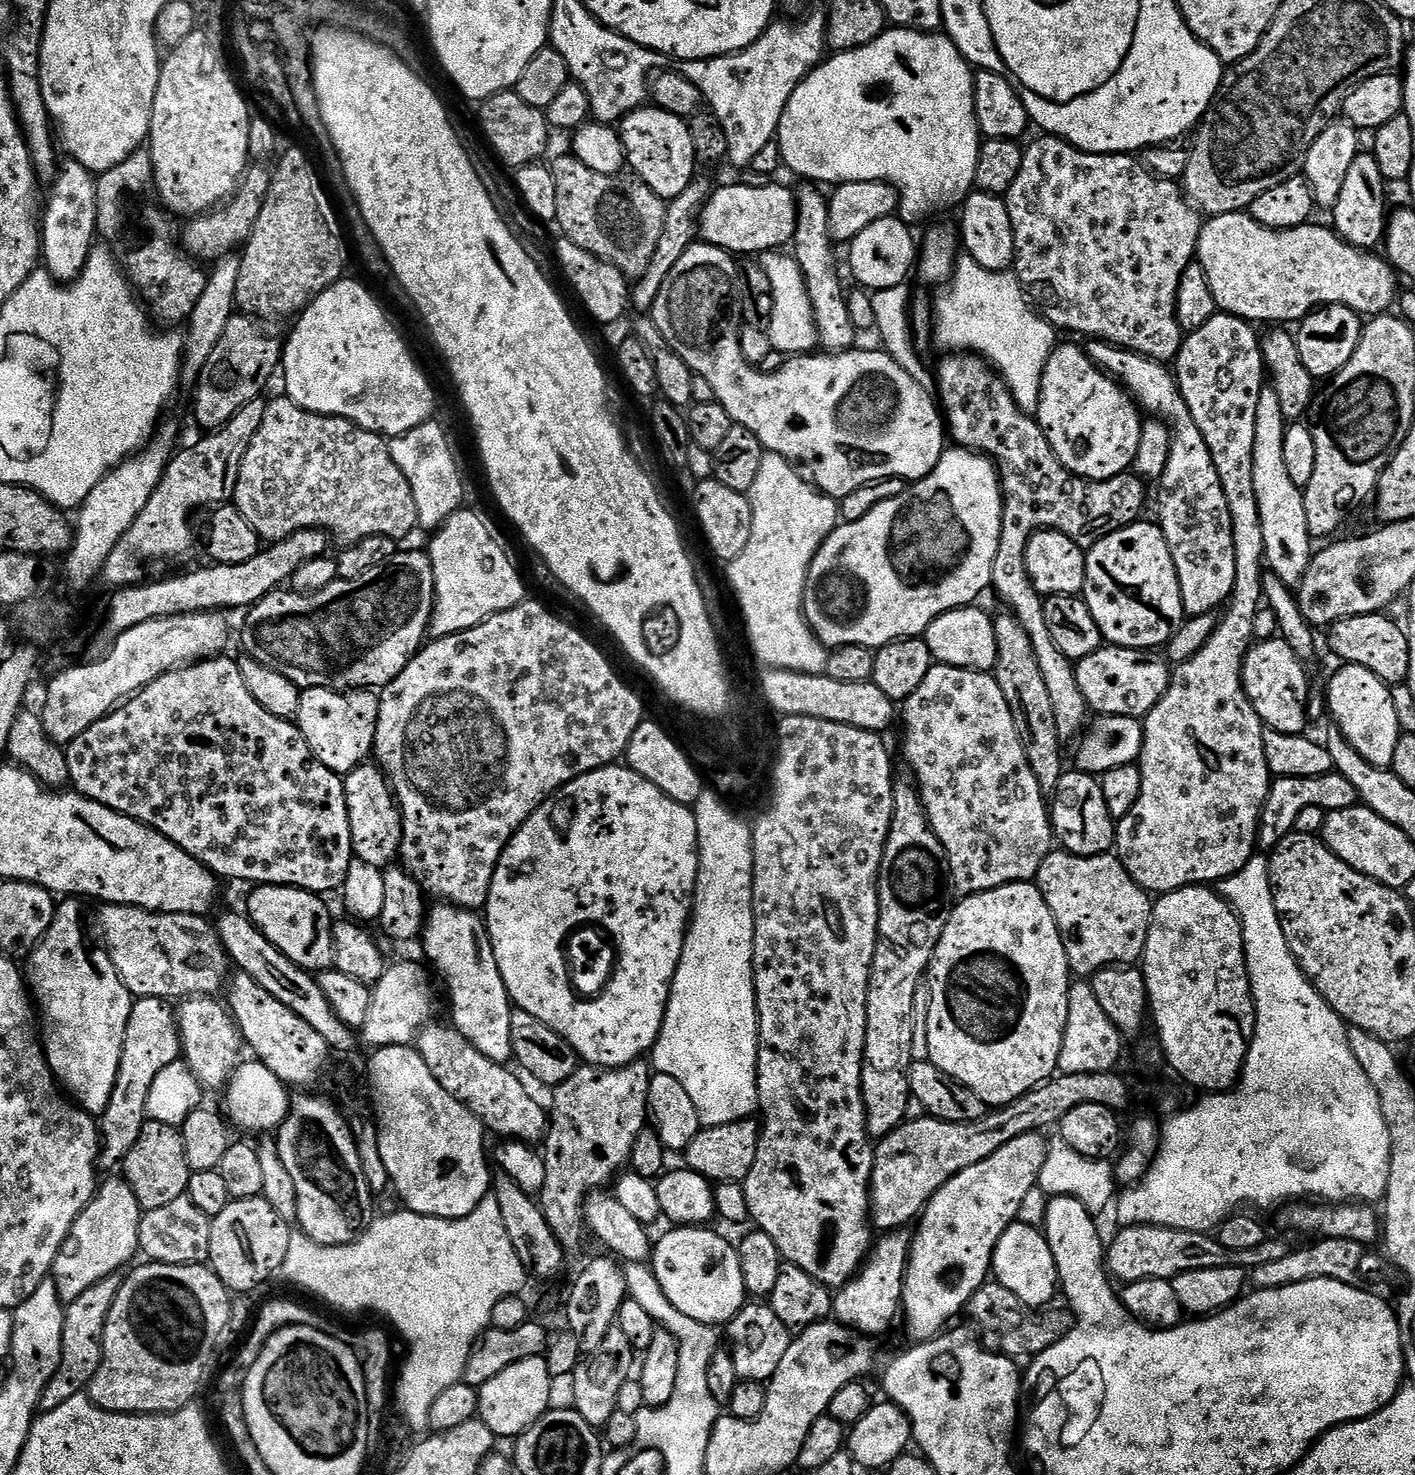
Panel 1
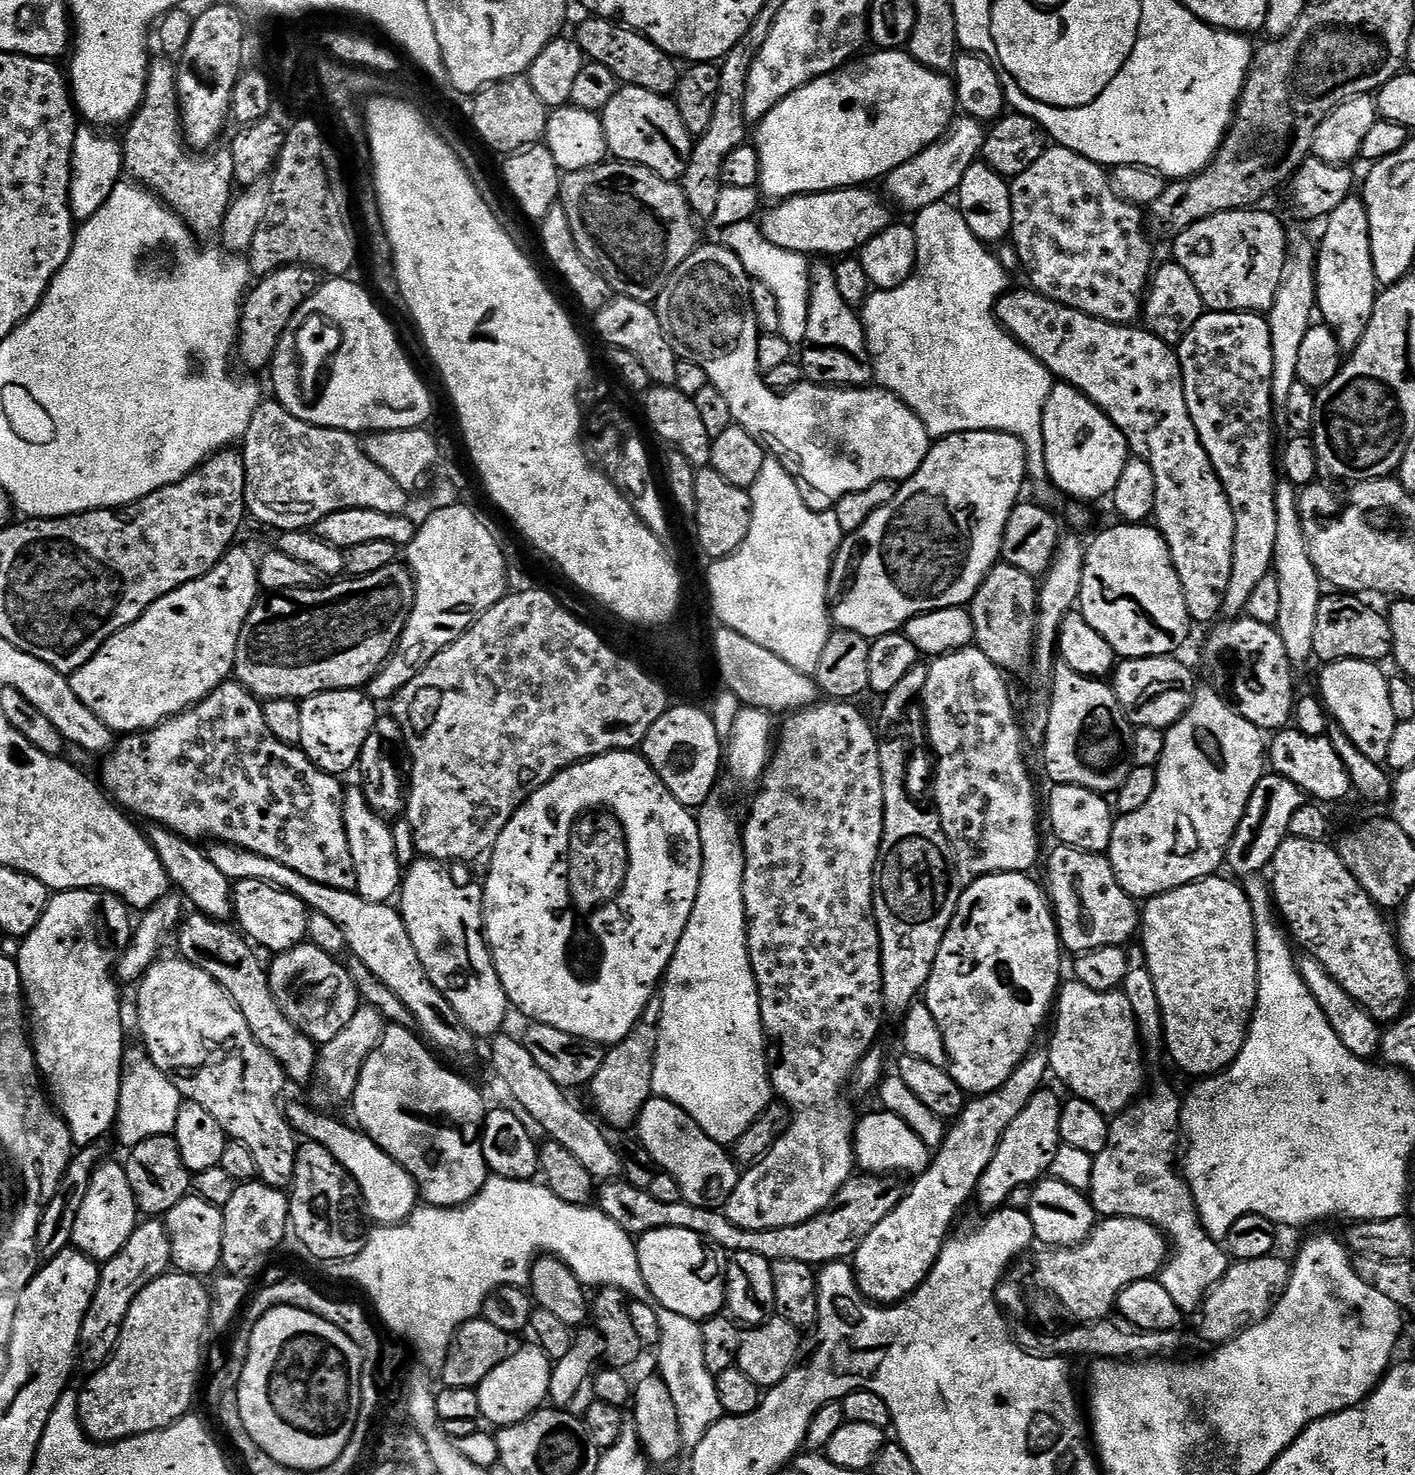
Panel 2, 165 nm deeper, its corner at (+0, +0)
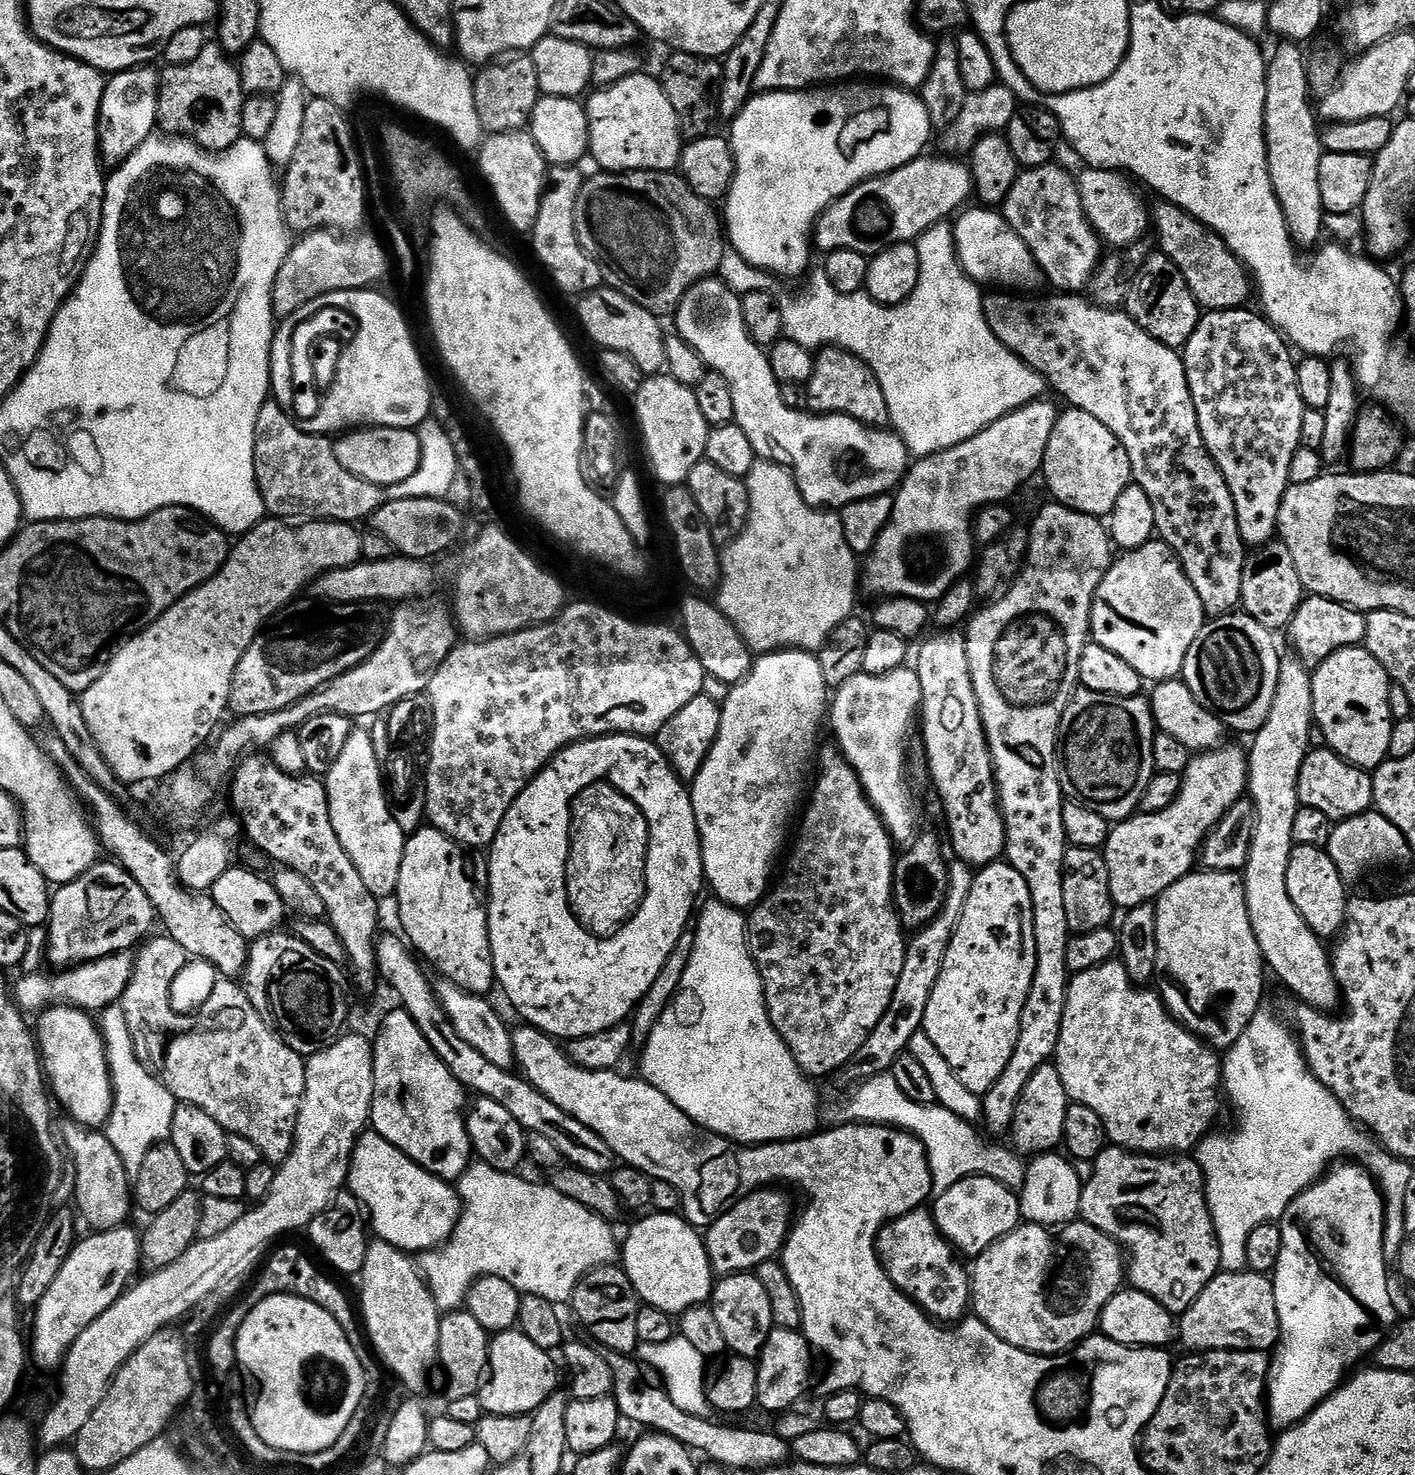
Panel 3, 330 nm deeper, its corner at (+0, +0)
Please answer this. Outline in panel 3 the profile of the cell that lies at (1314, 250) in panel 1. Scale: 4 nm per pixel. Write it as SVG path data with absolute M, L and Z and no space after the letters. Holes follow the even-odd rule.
M1160 202L1157 205L1154 208L1154 236L1159 251L1169 256L1178 270L1182 270L1182 278L1186 278L1186 286L1190 286L1190 294L1194 294L1201 309L1217 312L1247 305L1248 295L1251 297L1254 292L1250 273L1241 260L1224 245L1219 234L1209 230L1176 204Z

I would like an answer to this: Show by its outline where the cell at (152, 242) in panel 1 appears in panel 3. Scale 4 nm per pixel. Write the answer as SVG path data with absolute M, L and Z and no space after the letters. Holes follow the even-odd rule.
M205 43L202 54L194 62L165 67L158 76L156 93L156 124L165 133L193 140L208 152L225 152L241 139L240 69L228 60L219 43Z

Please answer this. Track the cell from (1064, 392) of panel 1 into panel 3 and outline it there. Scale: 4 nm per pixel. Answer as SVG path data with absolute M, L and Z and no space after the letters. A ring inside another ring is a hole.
M1074 407L1064 411L1057 415L1056 425L1048 438L1042 477L1048 483L1052 491L1051 499L1055 503L1064 504L1087 516L1107 517L1114 510L1118 494L1132 480L1128 455L1124 453L1118 438L1114 438L1114 434L1110 434L1110 430L1106 430L1098 418L1090 418L1090 414Z

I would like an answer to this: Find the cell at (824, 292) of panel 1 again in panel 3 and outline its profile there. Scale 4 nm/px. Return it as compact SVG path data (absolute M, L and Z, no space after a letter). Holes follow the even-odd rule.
M825 346L815 353L812 361L812 376L806 385L806 404L813 413L829 416L849 416L869 428L884 428L889 423L886 394L878 386L878 378L854 354L844 348Z

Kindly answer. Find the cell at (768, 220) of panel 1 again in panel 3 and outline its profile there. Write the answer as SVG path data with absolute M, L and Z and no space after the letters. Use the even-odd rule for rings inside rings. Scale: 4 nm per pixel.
M919 156L911 163L888 172L885 176L873 176L871 180L851 188L845 196L839 198L819 218L814 227L814 244L821 248L821 253L833 252L836 248L845 248L865 254L875 254L890 244L907 244L915 241L919 235L933 225L951 217L968 198L971 199L972 171L964 163L956 162L954 158L926 158Z

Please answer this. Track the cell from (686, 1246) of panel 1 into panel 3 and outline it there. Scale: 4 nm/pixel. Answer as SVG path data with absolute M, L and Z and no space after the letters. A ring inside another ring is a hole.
M651 1214L640 1220L622 1240L622 1267L630 1278L637 1296L647 1307L657 1308L669 1314L683 1314L688 1308L699 1308L712 1295L714 1273L708 1261L705 1237L680 1214Z

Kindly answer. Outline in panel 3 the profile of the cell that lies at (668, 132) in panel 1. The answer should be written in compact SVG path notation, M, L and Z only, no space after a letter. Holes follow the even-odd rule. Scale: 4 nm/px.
M644 75L622 78L622 82L593 91L587 97L588 151L591 159L596 159L597 169L670 172L679 165L682 137L674 106L670 106L670 98L666 98L659 79Z

